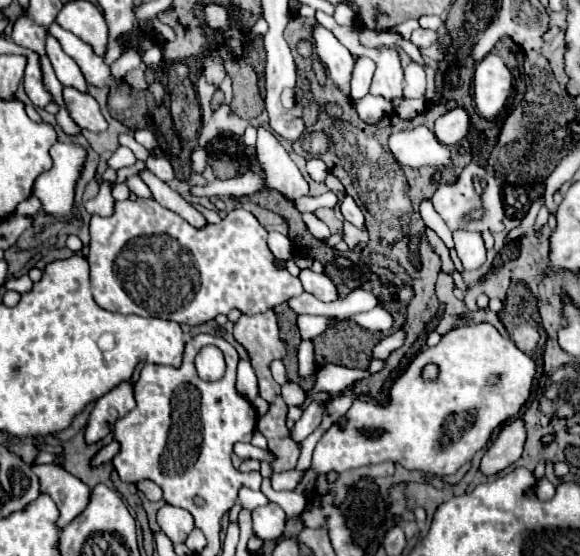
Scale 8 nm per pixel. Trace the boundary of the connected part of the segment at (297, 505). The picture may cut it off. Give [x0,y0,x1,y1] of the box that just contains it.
[260,461,306,521]

